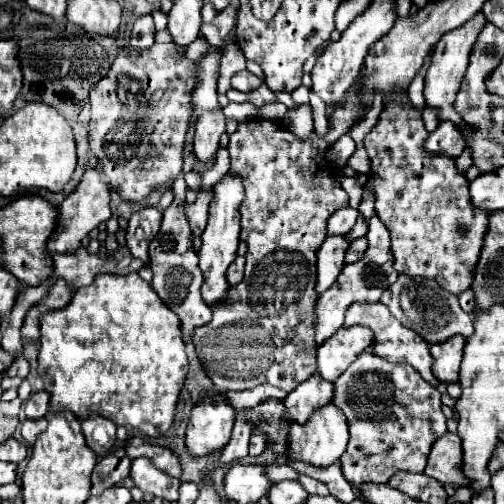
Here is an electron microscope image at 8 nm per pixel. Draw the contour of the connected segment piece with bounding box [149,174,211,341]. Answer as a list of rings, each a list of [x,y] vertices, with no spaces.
[[[183,174],[179,175],[179,179],[173,181],[171,191],[175,193],[175,201],[163,211],[161,229],[149,245],[149,257],[151,257],[149,267],[153,269],[151,287],[161,297],[161,301],[179,317],[181,333],[183,333],[183,339],[187,341],[191,337],[193,327],[211,321],[211,309],[207,307],[207,303],[203,301],[201,291],[199,291],[199,287],[203,283],[203,275],[199,269],[197,251],[193,249],[193,243],[191,243],[191,229],[189,229],[189,223],[185,217],[187,185],[185,185]]]

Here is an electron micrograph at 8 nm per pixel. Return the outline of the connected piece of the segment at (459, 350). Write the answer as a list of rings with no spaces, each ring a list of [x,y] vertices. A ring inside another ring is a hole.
[[[455,335],[443,343],[431,345],[433,375],[443,383],[457,383],[465,339]]]

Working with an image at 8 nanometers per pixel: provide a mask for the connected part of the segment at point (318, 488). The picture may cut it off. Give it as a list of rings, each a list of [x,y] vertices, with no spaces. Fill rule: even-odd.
[[[299,475],[297,479],[301,483],[301,487],[309,493],[309,495],[329,495],[329,489],[327,485],[323,485],[321,481],[313,479],[313,477],[307,477],[307,475]]]

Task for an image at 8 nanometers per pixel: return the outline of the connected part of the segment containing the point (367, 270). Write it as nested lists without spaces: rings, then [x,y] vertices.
[[[377,215],[371,217],[369,223],[369,233],[367,233],[367,241],[369,247],[363,255],[361,261],[355,261],[351,265],[345,265],[337,283],[333,287],[329,287],[323,295],[319,295],[317,303],[315,303],[315,317],[317,317],[317,325],[315,325],[315,347],[319,347],[325,339],[329,339],[337,329],[341,329],[343,325],[343,313],[345,309],[357,301],[379,301],[381,293],[393,285],[397,281],[397,271],[393,269],[391,263],[391,249],[389,249],[389,231],[387,227],[383,227],[383,223],[379,223]]]

